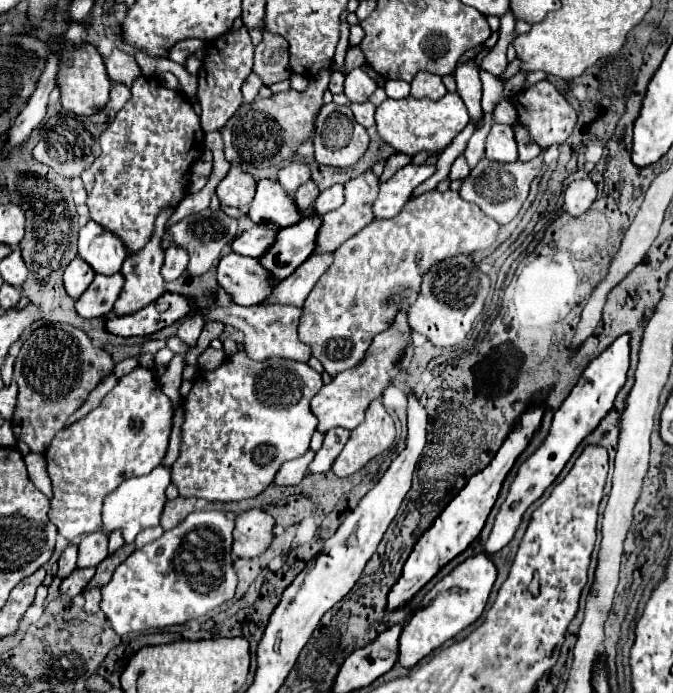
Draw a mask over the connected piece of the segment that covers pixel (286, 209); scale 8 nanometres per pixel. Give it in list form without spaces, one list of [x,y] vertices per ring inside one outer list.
[[[261,179],[257,181],[257,193],[249,207],[249,217],[253,223],[277,223],[279,227],[289,227],[299,221],[299,211],[295,201],[281,189],[277,181]]]

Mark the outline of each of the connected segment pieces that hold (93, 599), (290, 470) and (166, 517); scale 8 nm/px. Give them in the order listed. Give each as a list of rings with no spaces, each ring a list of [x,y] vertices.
[[[89,589],[89,591],[85,591],[85,613],[89,613],[89,615],[95,615],[95,613],[99,613],[99,601],[101,601],[101,593],[99,593],[99,589]]]
[[[309,449],[303,457],[297,457],[297,459],[293,459],[293,461],[287,461],[287,463],[279,469],[279,473],[275,475],[275,483],[277,483],[277,485],[297,485],[297,483],[301,483],[301,479],[305,477],[307,467],[309,467],[309,463],[313,461],[313,457],[315,457],[315,451]]]
[[[183,497],[169,501],[161,515],[161,527],[165,531],[177,527],[177,523],[181,523],[191,511],[195,511],[195,503],[197,503],[197,499],[183,499]]]

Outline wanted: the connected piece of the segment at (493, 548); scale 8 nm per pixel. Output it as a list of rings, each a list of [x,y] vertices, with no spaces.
[[[621,335],[619,339],[615,339],[615,343],[605,349],[597,359],[593,359],[589,363],[589,367],[583,371],[581,379],[577,381],[577,385],[573,387],[573,391],[569,393],[569,397],[561,403],[561,407],[555,411],[553,415],[553,423],[551,423],[551,431],[547,435],[547,439],[543,441],[543,445],[519,467],[515,481],[511,483],[509,495],[505,499],[505,503],[501,505],[493,531],[485,543],[485,551],[489,555],[501,551],[513,537],[525,509],[537,501],[543,491],[557,479],[557,475],[563,471],[565,463],[569,461],[569,457],[575,453],[575,449],[579,447],[579,443],[591,433],[595,431],[595,427],[601,423],[601,419],[613,409],[615,405],[615,397],[617,393],[625,387],[627,383],[627,371],[629,371],[629,353],[631,353],[631,335]]]

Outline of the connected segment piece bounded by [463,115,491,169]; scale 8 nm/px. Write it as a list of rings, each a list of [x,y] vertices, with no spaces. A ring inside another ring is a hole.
[[[487,115],[487,117],[483,117],[483,125],[473,133],[473,137],[467,143],[467,149],[463,155],[467,157],[467,163],[471,169],[485,157],[485,137],[487,137],[489,129],[491,129],[491,117]]]

